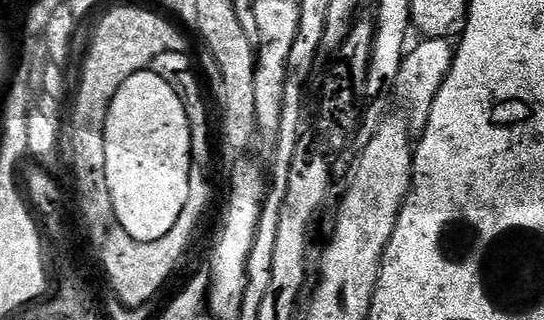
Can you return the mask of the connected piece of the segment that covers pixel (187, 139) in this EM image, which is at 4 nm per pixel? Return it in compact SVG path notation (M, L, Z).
M153 71L138 72L133 74L121 86L121 90L117 90L117 94L113 98L113 102L109 106L109 114L105 122L105 178L109 186L109 194L113 202L113 210L115 211L115 224L123 227L123 232L128 241L134 242L136 245L141 244L158 244L166 241L170 232L174 231L178 226L178 219L181 218L182 211L185 210L186 199L189 198L190 184L190 166L191 166L191 124L187 115L187 107L184 106L183 100L179 97L173 86L169 86L169 82L165 82L165 78L161 78Z

